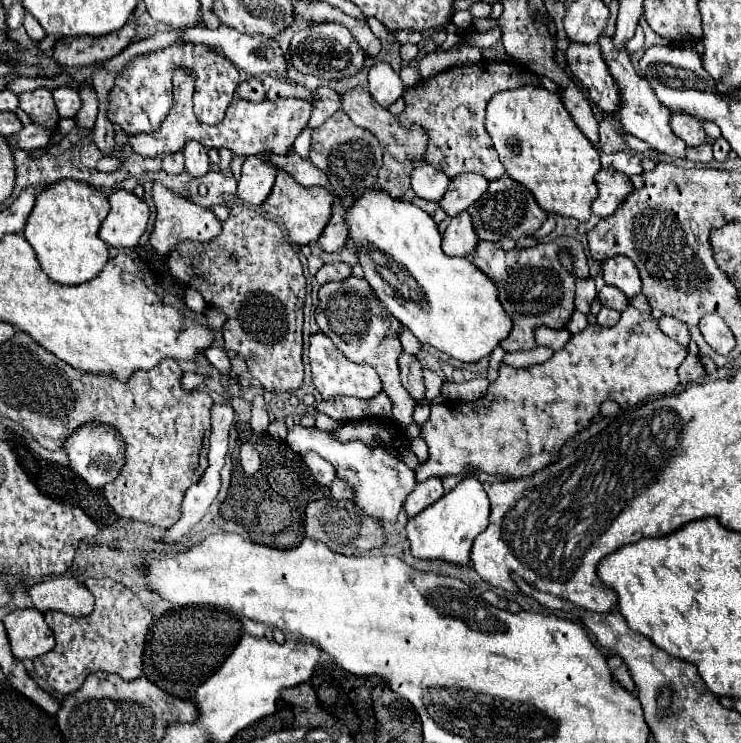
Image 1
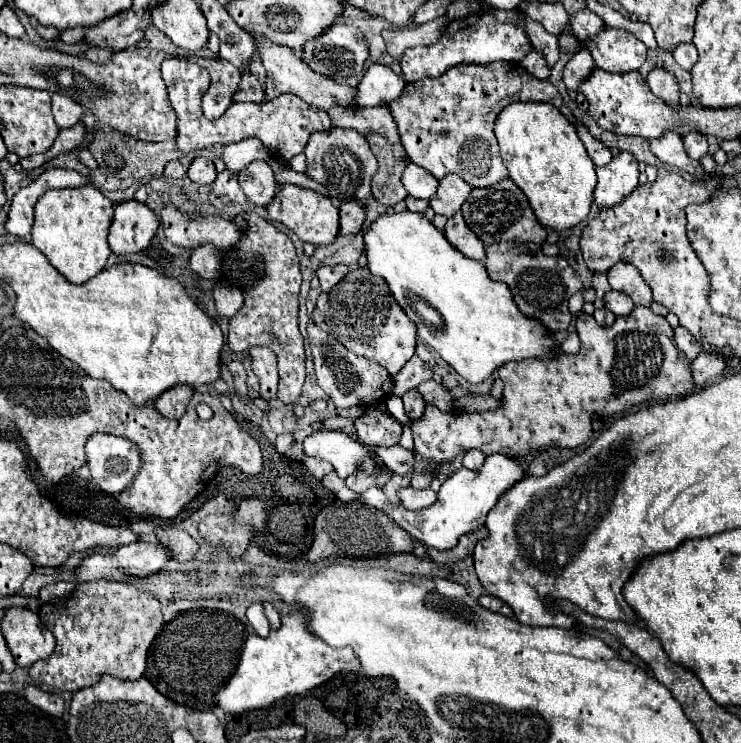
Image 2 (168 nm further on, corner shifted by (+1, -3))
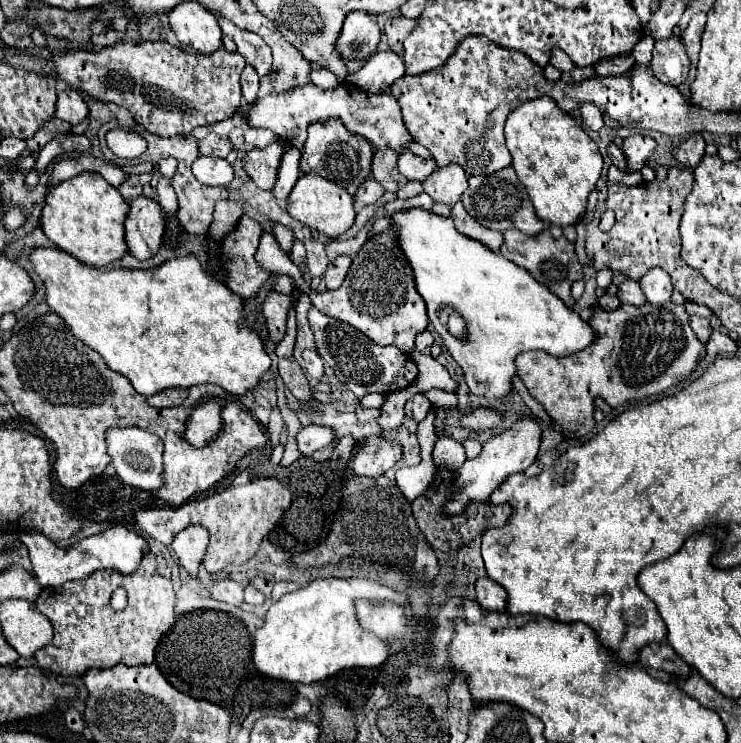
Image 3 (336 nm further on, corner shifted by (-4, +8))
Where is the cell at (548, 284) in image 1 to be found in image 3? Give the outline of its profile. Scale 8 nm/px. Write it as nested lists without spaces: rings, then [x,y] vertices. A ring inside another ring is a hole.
[[[547,227],[543,233],[529,237],[523,235],[517,229],[509,229],[509,233],[503,235],[503,245],[499,251],[505,259],[513,261],[515,265],[523,267],[537,283],[545,285],[553,295],[557,295],[567,307],[573,307],[573,297],[571,297],[571,285],[579,279],[583,279],[583,267],[579,265],[575,251],[573,251],[573,243],[569,243],[563,237],[563,229],[561,227]]]

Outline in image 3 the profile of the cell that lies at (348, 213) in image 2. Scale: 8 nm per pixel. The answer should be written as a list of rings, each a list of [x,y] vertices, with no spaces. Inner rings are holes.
[[[367,179],[365,183],[359,185],[359,189],[357,189],[357,193],[355,193],[353,199],[355,199],[357,205],[373,205],[373,203],[377,203],[381,199],[383,193],[385,191],[381,189],[381,185],[377,185],[377,181]]]

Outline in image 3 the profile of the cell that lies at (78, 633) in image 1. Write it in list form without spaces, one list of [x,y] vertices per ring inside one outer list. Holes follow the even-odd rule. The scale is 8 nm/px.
[[[149,553],[141,565],[143,567],[137,569],[133,577],[121,577],[113,571],[97,571],[81,581],[67,581],[59,587],[47,587],[41,591],[35,607],[55,627],[53,641],[35,653],[41,669],[63,677],[77,677],[91,667],[107,669],[117,663],[153,663],[159,639],[175,623],[175,591],[171,581],[157,573],[153,553]],[[119,585],[127,589],[129,605],[125,611],[115,613],[109,607],[109,597]]]

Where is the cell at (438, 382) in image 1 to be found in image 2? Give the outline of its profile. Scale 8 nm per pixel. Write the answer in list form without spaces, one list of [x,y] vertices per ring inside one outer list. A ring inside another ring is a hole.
[[[416,354],[406,362],[406,366],[394,376],[394,390],[392,394],[406,394],[410,388],[416,388],[420,382],[432,380],[432,370],[426,362],[422,362]]]

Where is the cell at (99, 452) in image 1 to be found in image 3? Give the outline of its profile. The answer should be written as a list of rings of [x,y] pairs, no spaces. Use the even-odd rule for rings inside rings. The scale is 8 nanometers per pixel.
[[[111,427],[105,433],[105,443],[107,443],[107,453],[111,457],[111,463],[117,471],[117,477],[137,489],[145,489],[145,491],[153,491],[157,489],[157,485],[161,485],[161,469],[163,469],[163,443],[157,435],[143,431],[139,427]]]

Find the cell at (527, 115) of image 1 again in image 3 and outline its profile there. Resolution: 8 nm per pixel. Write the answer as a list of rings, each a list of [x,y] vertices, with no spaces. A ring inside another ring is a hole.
[[[551,97],[529,99],[513,109],[505,121],[505,139],[513,155],[513,169],[527,187],[539,219],[559,227],[573,225],[585,211],[587,197],[601,177],[603,157],[597,143]]]

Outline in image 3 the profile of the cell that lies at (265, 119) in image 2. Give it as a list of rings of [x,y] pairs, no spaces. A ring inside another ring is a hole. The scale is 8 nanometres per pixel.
[[[303,85],[293,87],[283,93],[271,93],[247,107],[239,107],[235,115],[247,119],[249,127],[263,127],[271,129],[279,139],[285,143],[303,149],[307,141],[307,127],[313,121],[325,121],[331,117],[337,117],[345,123],[345,127],[353,135],[365,137],[375,147],[391,147],[391,149],[403,149],[411,135],[405,129],[405,123],[401,119],[401,109],[397,101],[387,93],[365,93],[361,89],[353,89],[353,85],[339,85],[337,89],[321,89],[317,85]]]

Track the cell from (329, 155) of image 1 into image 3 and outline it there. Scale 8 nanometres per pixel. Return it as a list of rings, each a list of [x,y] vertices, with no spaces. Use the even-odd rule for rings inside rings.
[[[315,121],[309,125],[309,137],[301,155],[303,173],[317,173],[341,187],[357,187],[371,175],[373,149],[365,137],[357,137],[341,121]]]

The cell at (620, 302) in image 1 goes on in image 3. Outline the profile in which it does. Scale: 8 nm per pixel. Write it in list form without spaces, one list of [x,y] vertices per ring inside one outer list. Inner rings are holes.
[[[625,279],[625,281],[619,285],[617,297],[619,297],[621,303],[631,303],[631,305],[643,305],[643,303],[645,303],[645,295],[641,293],[639,283],[633,281],[633,279]]]

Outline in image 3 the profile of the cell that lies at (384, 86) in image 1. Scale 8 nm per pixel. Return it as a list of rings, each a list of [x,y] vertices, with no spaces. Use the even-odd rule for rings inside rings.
[[[377,51],[367,59],[367,63],[353,75],[347,83],[369,93],[385,93],[397,79],[405,75],[403,59],[393,51]]]

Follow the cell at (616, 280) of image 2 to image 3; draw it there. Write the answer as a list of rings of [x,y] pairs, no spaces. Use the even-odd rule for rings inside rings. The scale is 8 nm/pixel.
[[[659,267],[649,269],[639,279],[639,285],[641,285],[641,291],[645,293],[647,301],[653,303],[653,305],[661,305],[661,303],[669,301],[671,291],[673,291],[673,285],[669,281],[669,275],[663,269],[659,269]]]

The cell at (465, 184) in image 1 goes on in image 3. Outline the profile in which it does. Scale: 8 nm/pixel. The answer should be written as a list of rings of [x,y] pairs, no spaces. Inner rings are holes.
[[[457,163],[439,167],[433,171],[433,175],[429,175],[427,181],[423,181],[423,187],[425,193],[429,193],[437,203],[455,205],[467,189],[465,169]]]

